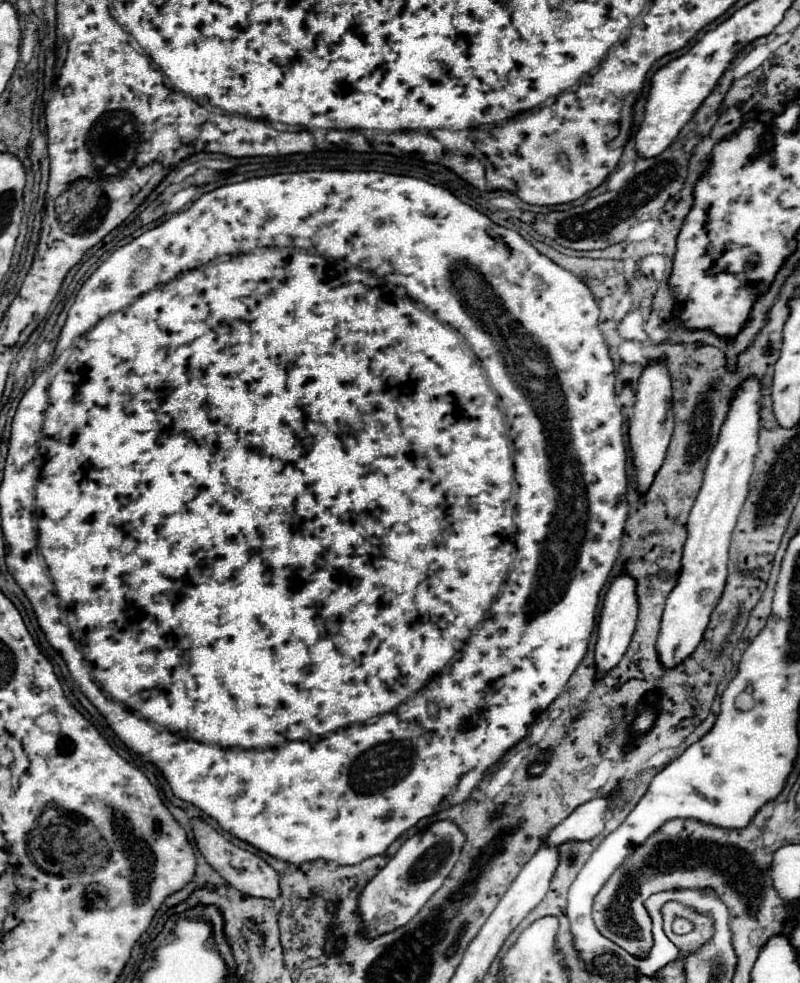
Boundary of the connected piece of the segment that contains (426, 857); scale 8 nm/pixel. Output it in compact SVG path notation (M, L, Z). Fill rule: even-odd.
M449 820L435 822L433 826L411 836L387 862L387 866L381 868L359 894L357 914L363 920L363 930L367 932L367 938L377 938L405 926L449 876L461 854L463 844L463 832Z

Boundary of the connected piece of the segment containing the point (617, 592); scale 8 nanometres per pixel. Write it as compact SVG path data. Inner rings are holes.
M621 574L613 580L609 592L605 594L603 600L603 610L599 616L599 626L597 626L597 644L595 644L595 678L601 680L617 662L623 658L631 636L635 632L635 620L637 620L637 596L635 596L635 582Z

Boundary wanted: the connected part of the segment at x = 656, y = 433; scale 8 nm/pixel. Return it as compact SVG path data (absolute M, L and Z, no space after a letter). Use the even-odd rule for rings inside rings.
M651 360L643 366L639 386L637 386L637 402L633 406L633 418L629 420L629 436L635 452L635 468L639 490L649 490L657 470L663 464L665 450L669 446L673 434L673 402L671 402L671 376L667 364L663 360Z

